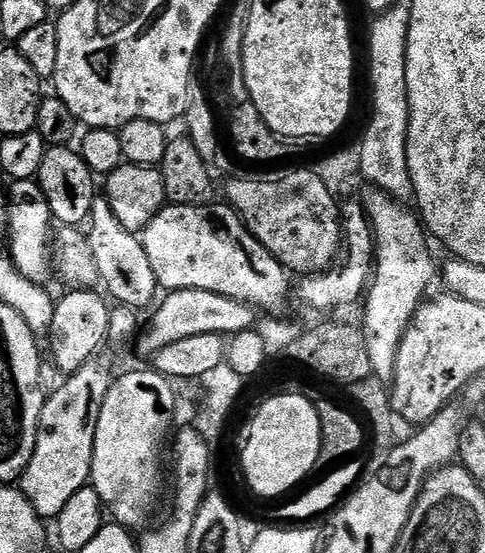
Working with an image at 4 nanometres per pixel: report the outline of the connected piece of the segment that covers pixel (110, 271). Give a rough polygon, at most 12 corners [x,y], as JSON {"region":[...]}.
{"region":[[106,198],[86,220],[107,298],[151,308],[158,284],[146,249]]}

